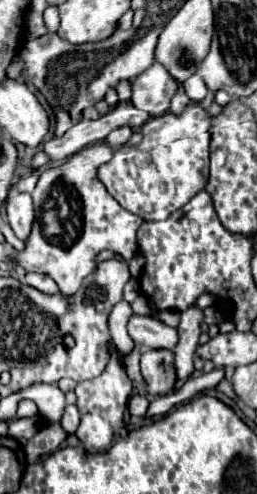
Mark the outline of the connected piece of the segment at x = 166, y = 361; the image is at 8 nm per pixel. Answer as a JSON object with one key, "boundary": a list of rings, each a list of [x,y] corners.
{"boundary":[[[144,350],[142,352],[142,358],[140,358],[140,370],[142,370],[142,376],[146,380],[146,392],[148,394],[166,394],[170,392],[174,386],[176,386],[176,374],[174,374],[174,354],[170,350]]]}

